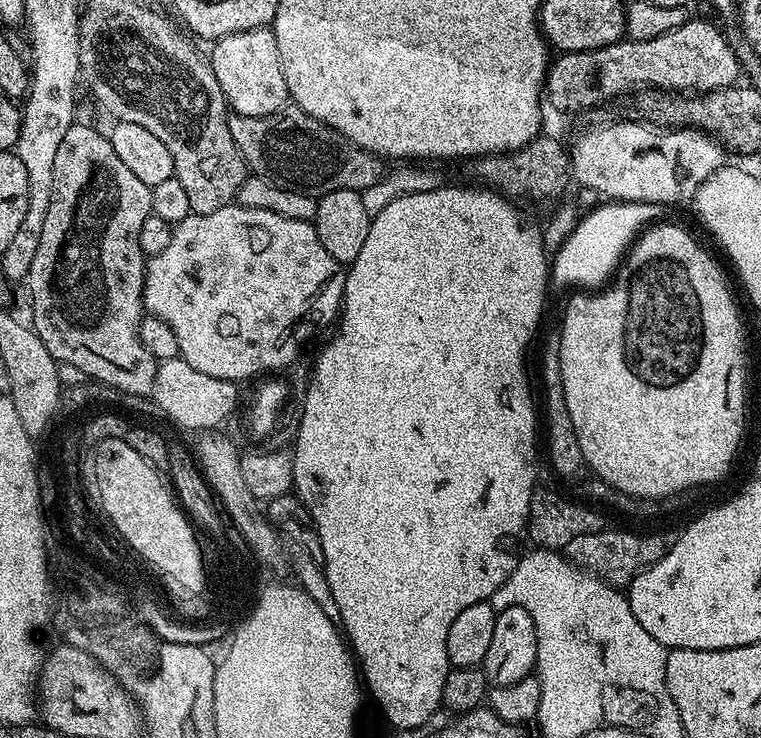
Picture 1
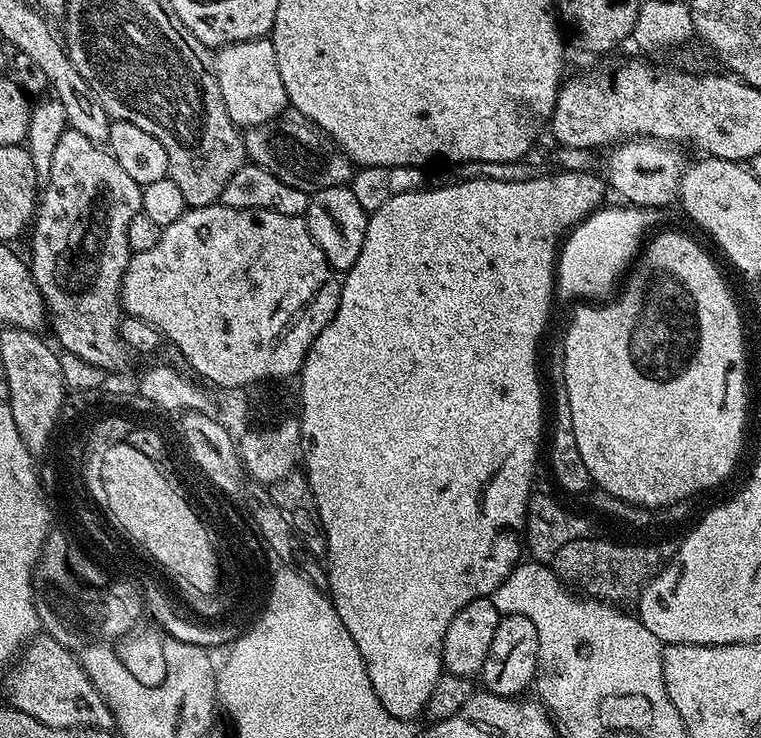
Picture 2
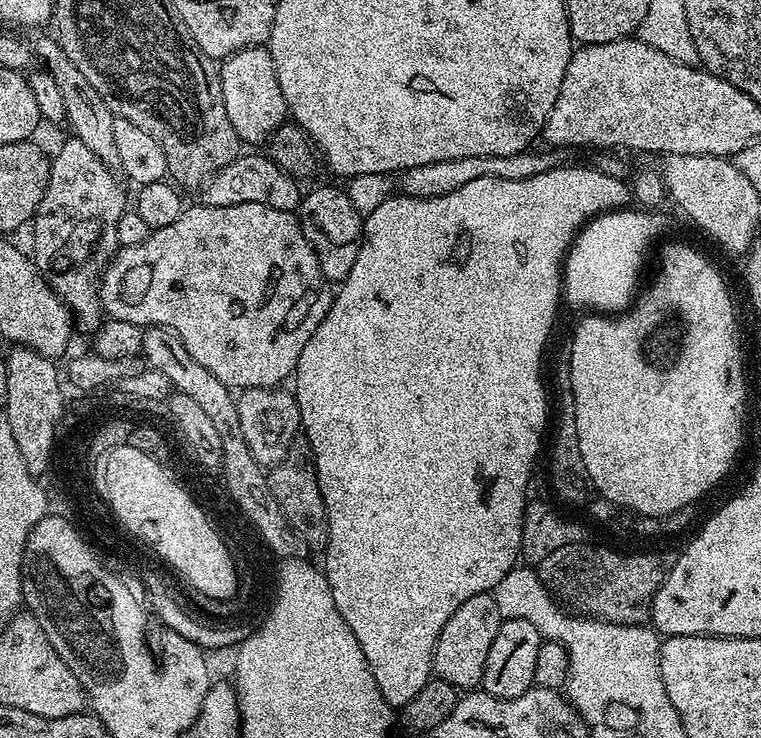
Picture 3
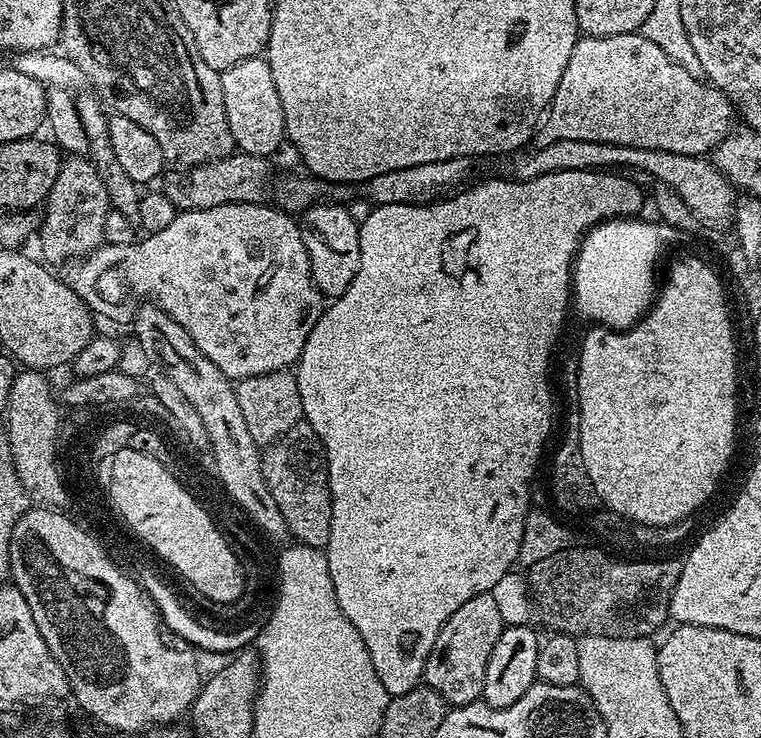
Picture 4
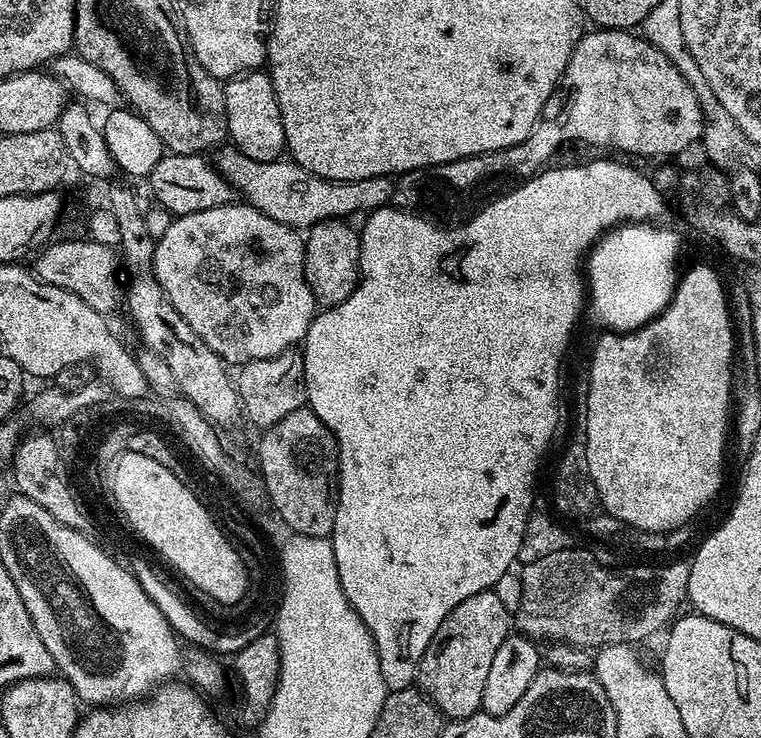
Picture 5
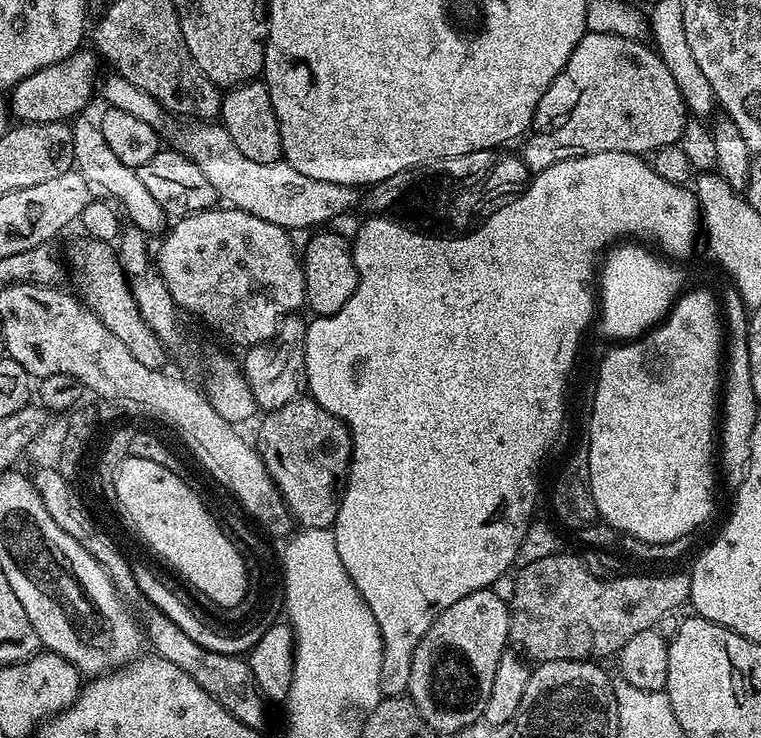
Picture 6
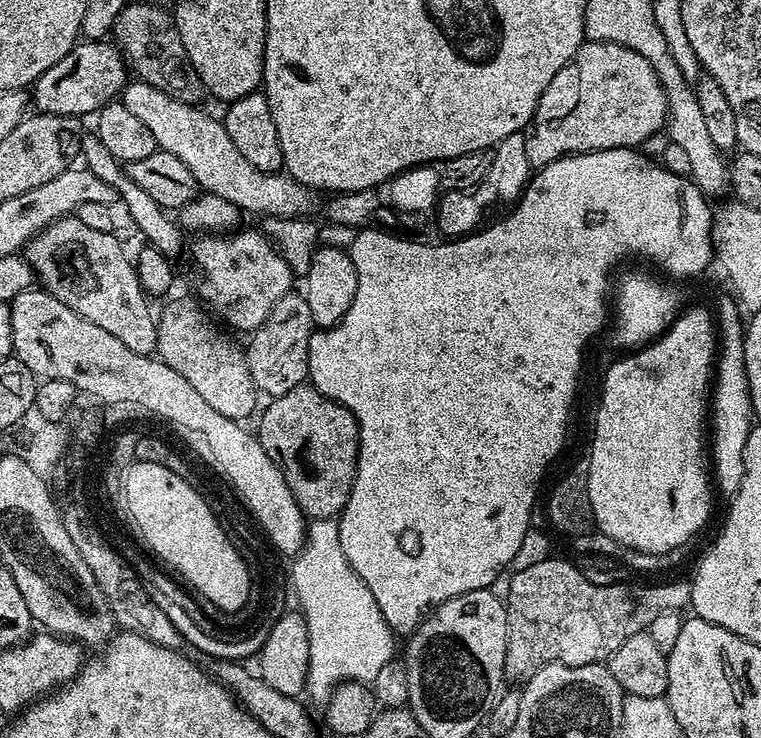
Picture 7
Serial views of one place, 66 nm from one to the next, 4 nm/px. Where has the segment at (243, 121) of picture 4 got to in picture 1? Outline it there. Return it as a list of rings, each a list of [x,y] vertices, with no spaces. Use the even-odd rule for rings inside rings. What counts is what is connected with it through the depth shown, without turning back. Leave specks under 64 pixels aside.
[[[271,27],[255,28],[224,36],[211,45],[210,63],[228,107],[237,116],[274,114],[289,103],[286,78],[282,78],[282,58],[278,58],[278,38]]]

